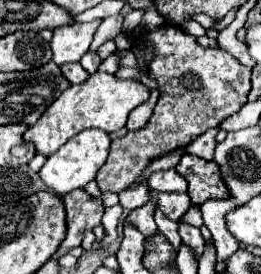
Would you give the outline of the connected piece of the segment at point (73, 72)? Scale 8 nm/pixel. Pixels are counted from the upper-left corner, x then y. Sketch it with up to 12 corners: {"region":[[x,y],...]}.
{"region":[[79,62],[61,66],[71,84],[81,84],[89,74]]}

